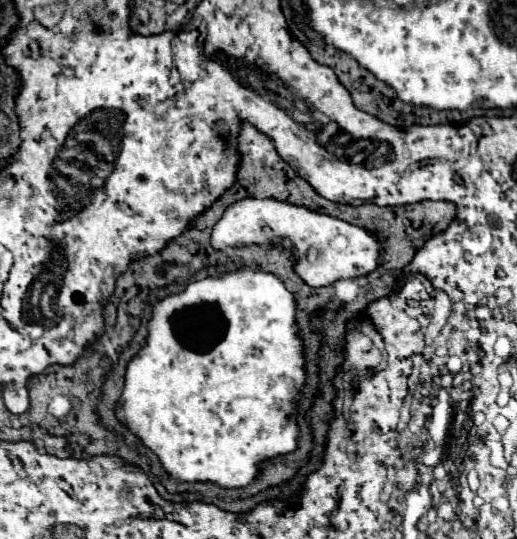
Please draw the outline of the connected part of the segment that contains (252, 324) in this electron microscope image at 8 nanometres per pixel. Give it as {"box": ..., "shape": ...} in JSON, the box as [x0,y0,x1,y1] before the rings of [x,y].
{"box":[116,267,304,487],"shape":[[[248,267],[236,273],[208,277],[204,281],[190,283],[182,293],[170,295],[158,301],[152,309],[152,319],[148,323],[148,341],[146,347],[128,363],[126,383],[122,391],[122,401],[118,403],[116,417],[124,421],[132,433],[136,433],[144,445],[148,445],[162,461],[162,467],[170,473],[174,481],[214,481],[220,487],[246,487],[260,471],[260,465],[266,459],[272,459],[280,453],[290,453],[296,449],[298,427],[294,421],[296,399],[300,397],[300,387],[304,385],[304,361],[302,361],[302,341],[296,335],[294,325],[296,303],[290,291],[280,283],[272,273],[264,273],[260,269]]]}

